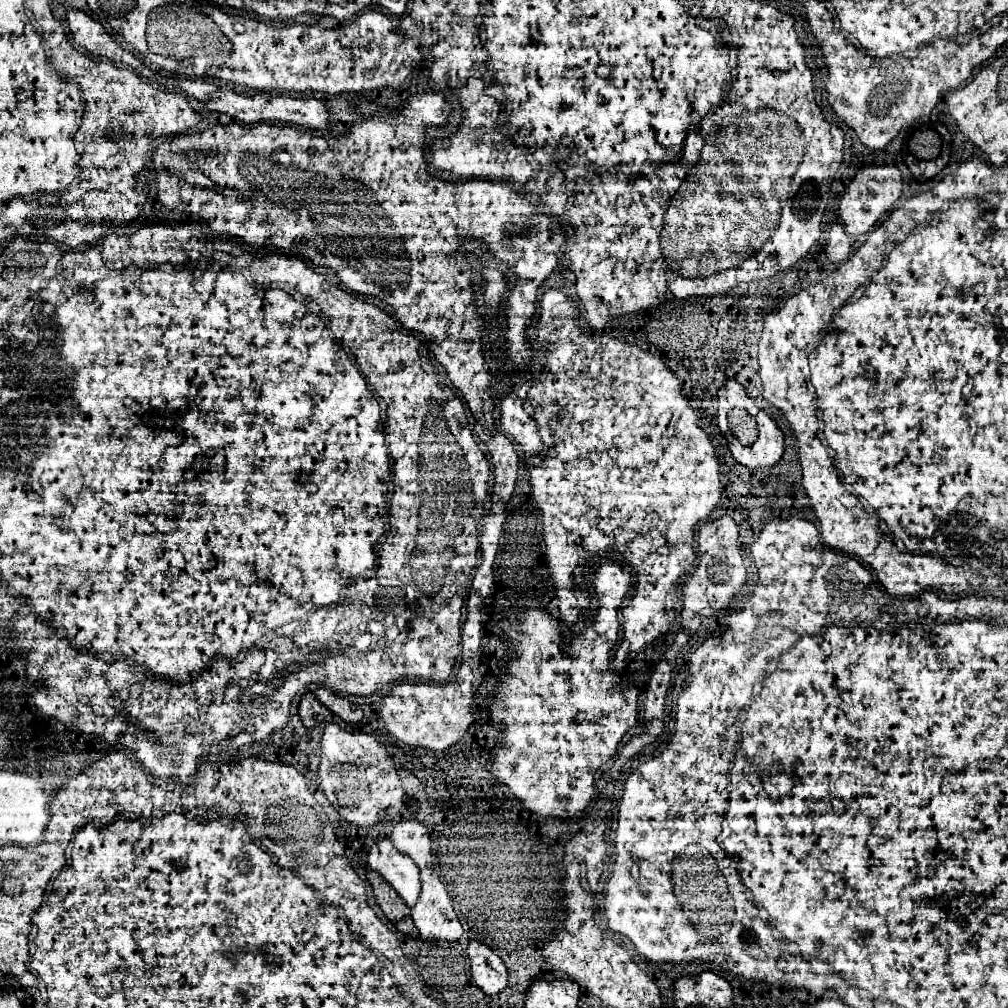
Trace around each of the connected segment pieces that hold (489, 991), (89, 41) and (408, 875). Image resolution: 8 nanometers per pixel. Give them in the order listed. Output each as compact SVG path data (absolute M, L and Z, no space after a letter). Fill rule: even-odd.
M470 941L468 945L468 957L470 957L470 971L472 979L478 985L480 991L484 991L488 997L494 997L494 993L500 993L506 987L506 967L504 961L484 943Z
M71 9L68 11L67 22L71 34L74 35L74 41L80 43L82 47L86 47L86 53L102 57L104 37L108 37L110 33L106 33L106 29L102 29L102 25L98 21L94 21L88 13L84 13L82 10Z
M382 839L370 849L368 867L380 873L408 907L414 907L420 893L420 873L410 857L398 853L388 839Z

